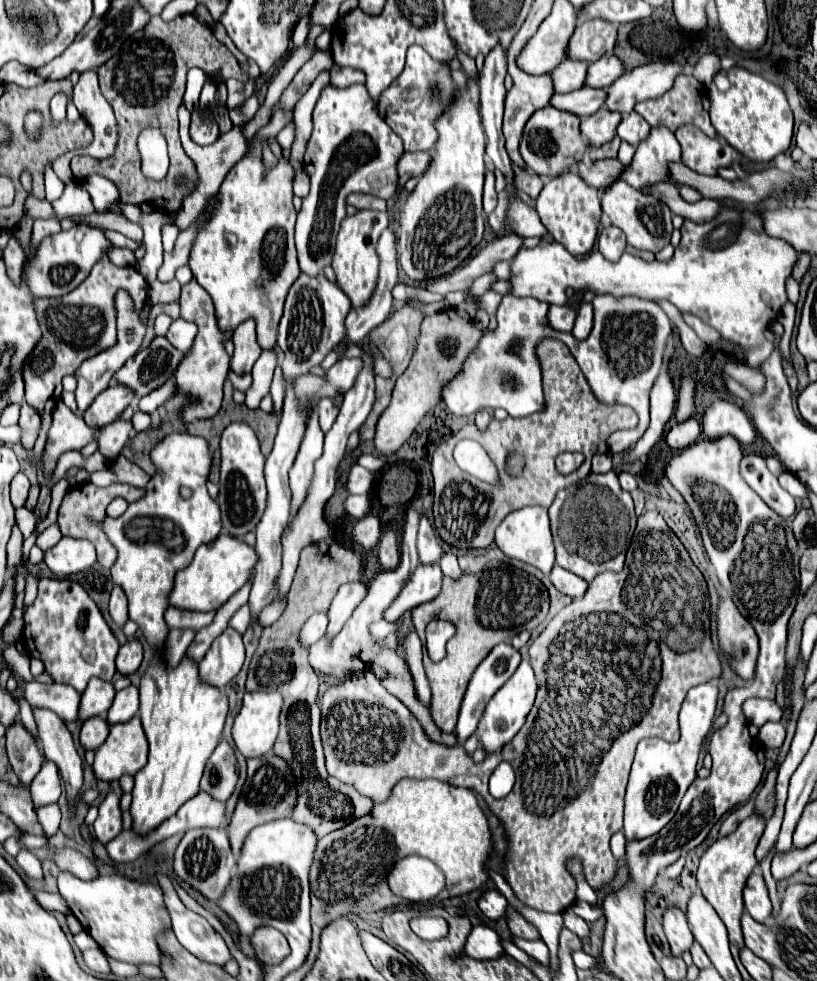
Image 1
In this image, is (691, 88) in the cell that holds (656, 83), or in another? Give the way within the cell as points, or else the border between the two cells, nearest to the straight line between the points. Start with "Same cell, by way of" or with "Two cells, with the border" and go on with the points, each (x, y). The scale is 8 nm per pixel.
Two cells, with the border (633, 111), (638, 102), (660, 99), (660, 96), (663, 96), (672, 89), (679, 75), (683, 75), (684, 72)

